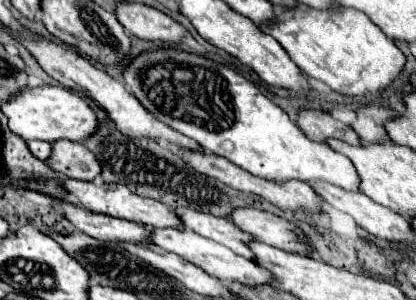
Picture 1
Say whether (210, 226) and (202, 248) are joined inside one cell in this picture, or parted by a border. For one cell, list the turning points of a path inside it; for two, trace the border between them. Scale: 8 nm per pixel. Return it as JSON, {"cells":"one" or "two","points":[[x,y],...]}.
{"cells":"two","points":[[183,228],[192,230],[194,233],[202,235],[202,237],[216,241],[216,243],[221,243],[246,259],[256,261]]}

